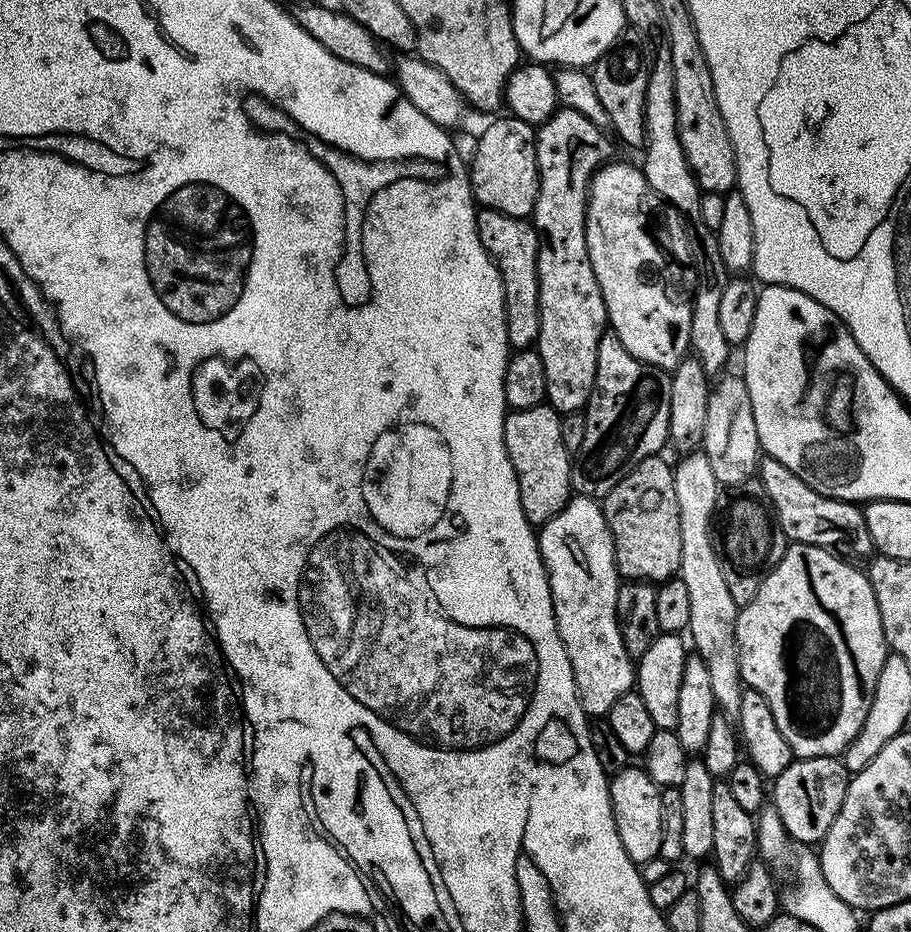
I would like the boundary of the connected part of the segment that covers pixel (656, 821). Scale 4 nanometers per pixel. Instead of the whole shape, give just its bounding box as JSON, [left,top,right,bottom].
[608,766,662,866]

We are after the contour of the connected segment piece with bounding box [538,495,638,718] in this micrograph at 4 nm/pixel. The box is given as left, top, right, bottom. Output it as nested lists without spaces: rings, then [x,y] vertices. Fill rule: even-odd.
[[[573,495],[568,505],[554,518],[550,518],[538,532],[540,557],[548,572],[548,585],[554,606],[554,618],[562,646],[570,658],[570,666],[576,683],[576,693],[580,695],[580,705],[589,718],[607,717],[610,706],[622,698],[622,694],[633,691],[636,684],[637,665],[628,653],[618,630],[616,607],[618,590],[622,583],[620,571],[616,568],[616,551],[610,534],[610,526],[604,517],[599,499],[590,496]]]

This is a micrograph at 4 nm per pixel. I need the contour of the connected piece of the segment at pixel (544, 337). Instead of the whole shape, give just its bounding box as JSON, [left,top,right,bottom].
[530,106,613,414]

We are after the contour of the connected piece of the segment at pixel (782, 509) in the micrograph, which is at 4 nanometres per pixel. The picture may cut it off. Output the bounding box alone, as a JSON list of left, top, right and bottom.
[758,458,873,558]

